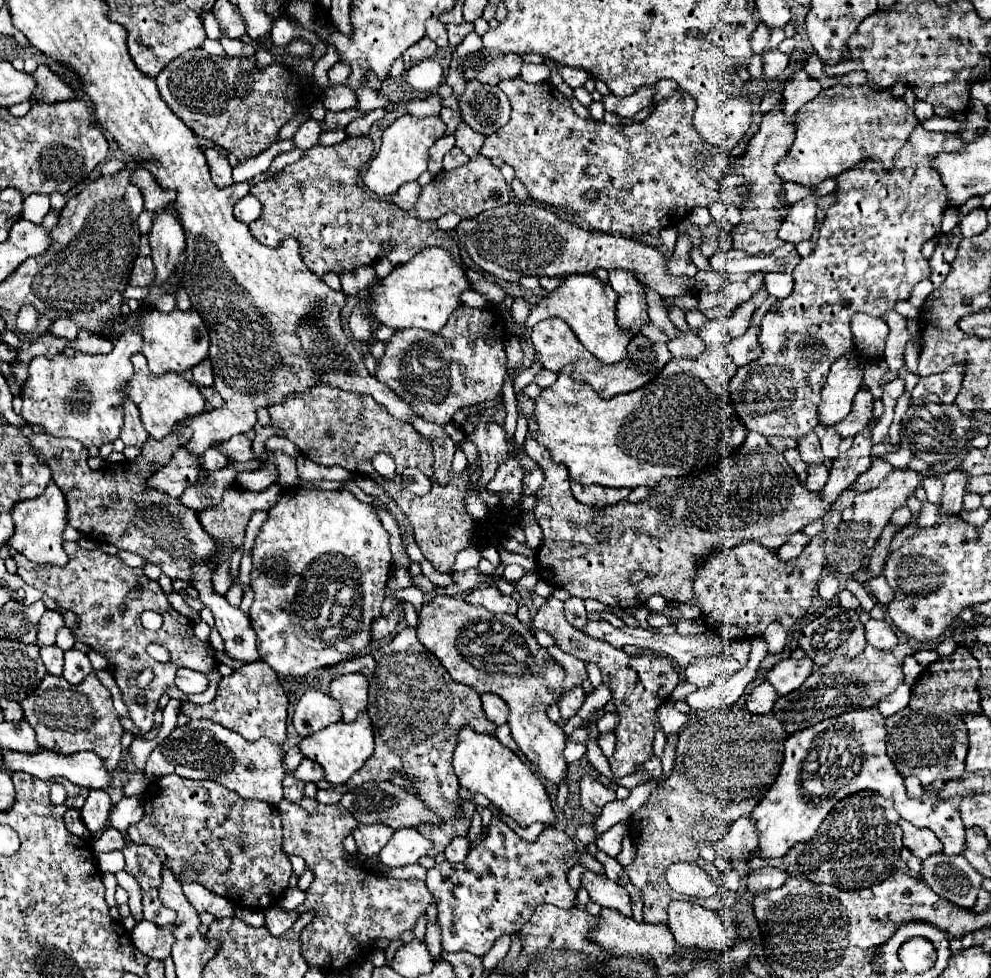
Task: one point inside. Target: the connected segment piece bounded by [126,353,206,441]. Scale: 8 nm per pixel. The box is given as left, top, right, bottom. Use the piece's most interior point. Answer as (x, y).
(162, 401)

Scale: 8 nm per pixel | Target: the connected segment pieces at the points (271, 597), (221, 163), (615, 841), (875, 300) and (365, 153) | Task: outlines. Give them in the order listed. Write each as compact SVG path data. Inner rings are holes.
M288 487L282 491L280 501L268 511L268 519L262 525L254 549L252 549L252 563L254 569L250 573L250 583L254 587L254 603L250 607L250 621L258 637L258 647L260 647L260 657L266 661L278 675L284 677L302 677L308 675L314 669L326 667L326 665L336 665L340 661L352 659L360 653L370 643L370 625L376 617L380 617L382 601L384 601L384 591L386 583L392 571L392 553L390 553L390 533L382 527L382 521L378 519L376 511L372 505L364 505L358 501L350 491L338 489L338 491L320 491L320 489L298 489L298 487Z
M204 147L202 151L204 151L204 155L206 155L212 181L214 181L218 187L228 187L228 185L232 185L234 181L232 181L232 167L230 167L230 163L228 163L228 157L226 157L224 153L220 153L218 149L214 149L214 147Z
M620 821L596 839L596 847L608 855L618 855L622 849L622 839L626 835L628 835L628 821Z
M918 125L894 157L894 167L890 173L882 169L880 161L864 161L848 169L848 173L836 177L836 203L826 211L816 249L794 269L794 291L790 297L776 301L762 319L758 335L764 345L762 357L754 363L738 367L736 375L728 383L728 397L732 399L736 415L748 431L758 431L764 437L804 437L804 433L810 433L816 427L824 377L828 375L830 365L854 347L850 317L856 311L882 317L886 311L894 309L896 301L908 299L914 285L930 275L928 259L922 257L920 249L926 241L940 233L942 215L950 205L948 195L944 193L944 183L930 163L932 157L939 153L954 152L965 145L958 133L934 133Z
M344 139L338 145L316 145L306 155L282 169L270 181L262 181L250 189L260 199L264 211L258 221L250 223L252 235L268 245L276 247L286 237L296 237L300 243L300 255L306 267L320 279L326 273L342 275L362 265L370 265L376 257L390 257L394 265L402 265L426 247L444 247L454 259L460 259L460 247L450 233L444 233L436 223L420 221L412 211L398 209L394 203L374 197L360 183L360 169L366 167L374 151L372 139ZM384 241L392 243L392 251L382 247Z

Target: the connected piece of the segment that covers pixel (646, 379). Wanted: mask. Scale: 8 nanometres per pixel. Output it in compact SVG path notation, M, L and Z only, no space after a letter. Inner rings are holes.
M544 319L540 323L536 323L532 327L532 343L536 347L536 353L540 355L542 359L542 365L544 369L550 369L554 373L560 373L564 369L564 365L572 363L574 365L574 371L572 371L572 377L576 381L582 381L582 383L590 383L594 387L594 391L602 397L602 399L610 399L614 395L620 395L620 393L630 393L630 391L636 391L640 389L642 385L650 383L662 369L664 365L672 359L672 353L668 351L666 343L656 343L656 341L650 341L648 337L644 335L636 335L630 345L628 345L628 357L618 361L618 363L612 363L612 365L606 365L606 363L600 363L578 339L576 335L572 333L572 329L560 321L560 319Z

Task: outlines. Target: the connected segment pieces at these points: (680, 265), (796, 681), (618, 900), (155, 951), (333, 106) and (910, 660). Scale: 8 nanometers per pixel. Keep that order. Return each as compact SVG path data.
M678 231L678 241L672 253L672 259L668 263L668 271L672 275L686 275L686 277L694 277L698 273L696 265L690 265L690 251L692 251L692 239L686 231Z
M782 659L778 661L766 675L766 681L776 689L778 695L788 695L790 691L798 689L806 677L812 673L812 661L804 659Z
M584 873L582 875L582 887L588 891L590 899L602 907L612 907L618 909L624 915L632 915L630 907L630 895L624 887L612 883L610 879L596 875L596 873Z
M142 921L138 923L132 931L130 931L132 943L150 959L166 959L170 955L170 947L174 945L174 937L172 937L172 925L154 925L150 921Z
M338 85L326 89L322 103L327 111L339 112L356 107L358 98L346 86Z
M908 655L904 659L904 677L906 677L906 681L908 683L914 683L918 677L920 677L920 673L924 671L924 667L914 659L914 655Z

